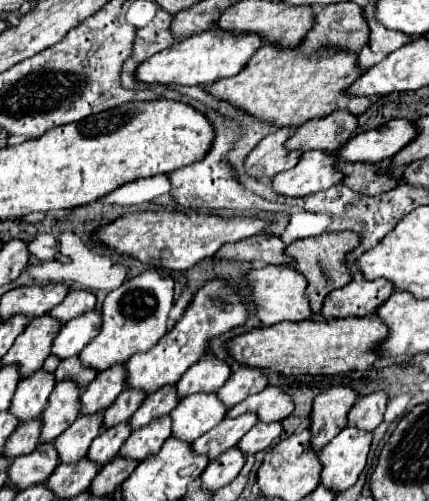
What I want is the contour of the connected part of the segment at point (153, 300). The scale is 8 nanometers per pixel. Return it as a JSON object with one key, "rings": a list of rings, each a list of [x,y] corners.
{"rings":[[[152,268],[136,278],[126,280],[120,288],[112,290],[102,306],[104,322],[102,330],[92,342],[80,352],[80,360],[84,366],[92,366],[98,372],[126,362],[132,354],[148,352],[156,342],[166,334],[168,314],[174,304],[174,280],[168,272]]]}

